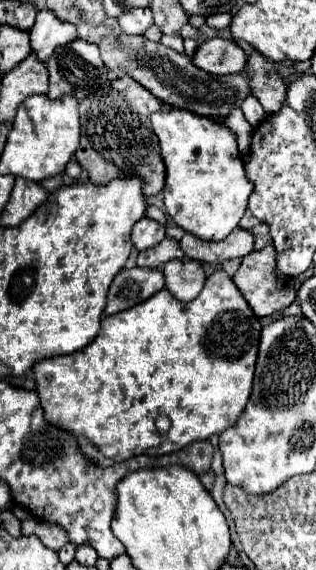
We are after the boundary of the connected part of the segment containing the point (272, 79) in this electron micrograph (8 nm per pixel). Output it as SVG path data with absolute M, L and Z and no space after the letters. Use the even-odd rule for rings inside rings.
M250 57L248 59L250 71L250 89L266 109L266 113L276 113L282 107L286 95L286 79L282 79L276 71L272 61L264 57Z

